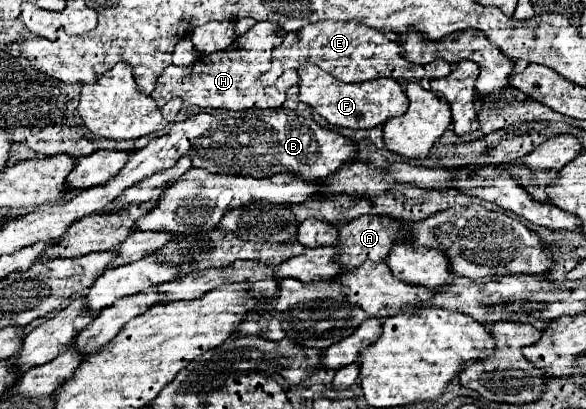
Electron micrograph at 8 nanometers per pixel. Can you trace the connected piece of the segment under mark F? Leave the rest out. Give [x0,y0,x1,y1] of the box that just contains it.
[299,65,407,129]

